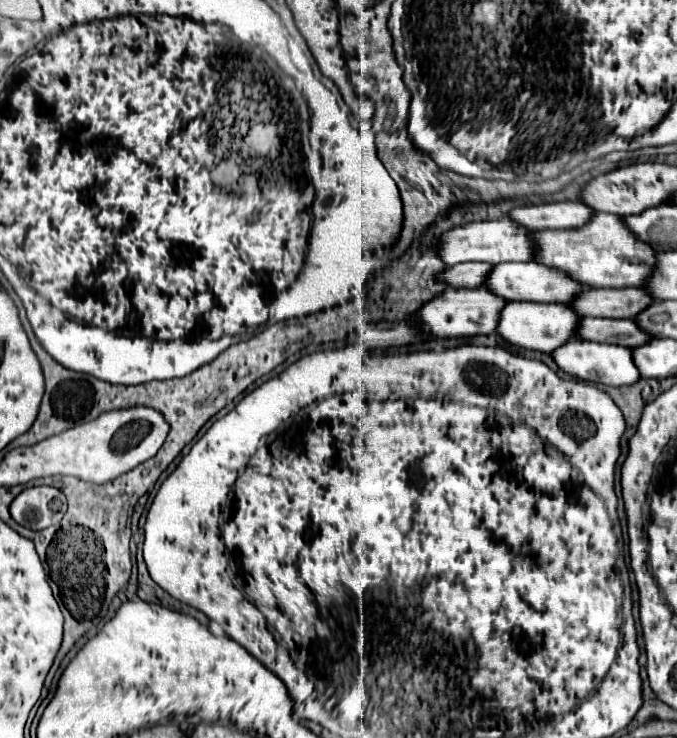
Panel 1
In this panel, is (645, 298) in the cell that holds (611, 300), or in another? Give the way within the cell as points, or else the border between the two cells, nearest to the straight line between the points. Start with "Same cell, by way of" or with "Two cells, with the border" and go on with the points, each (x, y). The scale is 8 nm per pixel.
Same cell, by way of (628, 294)

